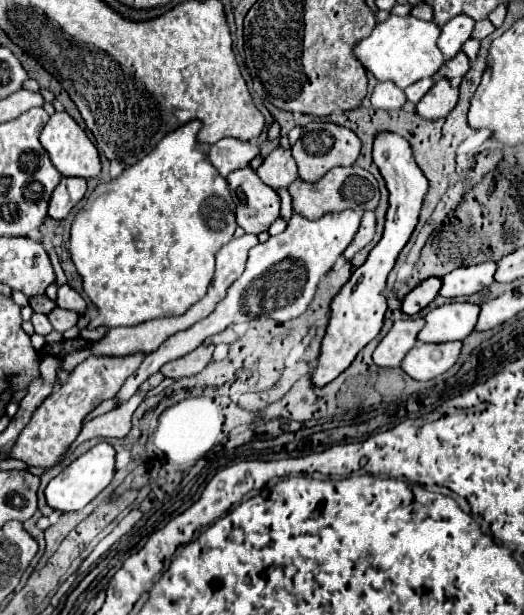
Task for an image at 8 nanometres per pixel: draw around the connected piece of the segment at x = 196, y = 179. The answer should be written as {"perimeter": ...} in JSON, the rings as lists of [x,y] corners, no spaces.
{"perimeter":[[[191,120],[187,124],[183,124],[181,128],[169,132],[155,148],[153,152],[149,152],[143,160],[139,160],[133,166],[127,166],[117,178],[109,180],[109,182],[101,182],[91,196],[87,198],[85,206],[77,212],[73,224],[71,224],[71,260],[77,268],[77,272],[83,278],[83,290],[87,292],[87,296],[91,298],[91,302],[99,308],[99,316],[95,320],[91,320],[89,328],[95,326],[107,326],[107,328],[115,328],[115,326],[135,326],[141,324],[145,320],[153,320],[153,318],[165,318],[165,316],[181,316],[185,314],[197,300],[201,300],[207,294],[207,288],[211,284],[211,278],[215,274],[215,254],[219,252],[221,246],[225,246],[237,228],[237,220],[235,220],[235,200],[233,200],[233,192],[227,184],[227,180],[217,172],[217,168],[209,162],[207,152],[203,152],[199,148],[197,142],[197,134],[201,130],[201,122],[199,120]]]}

